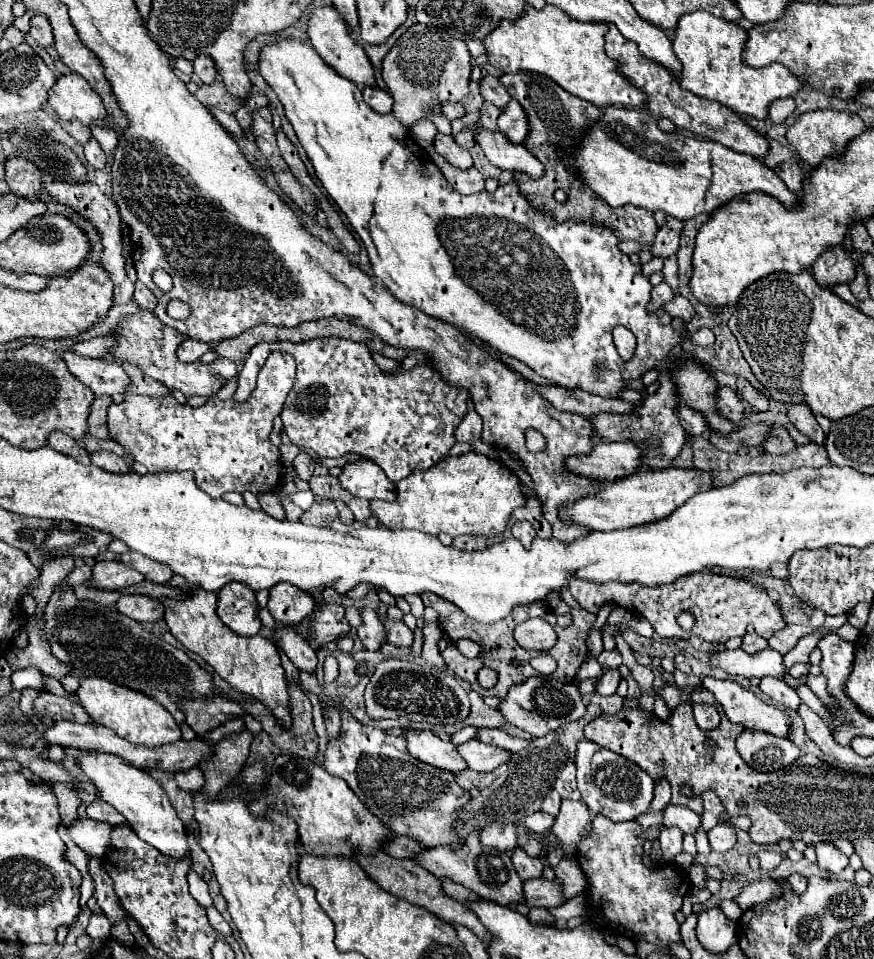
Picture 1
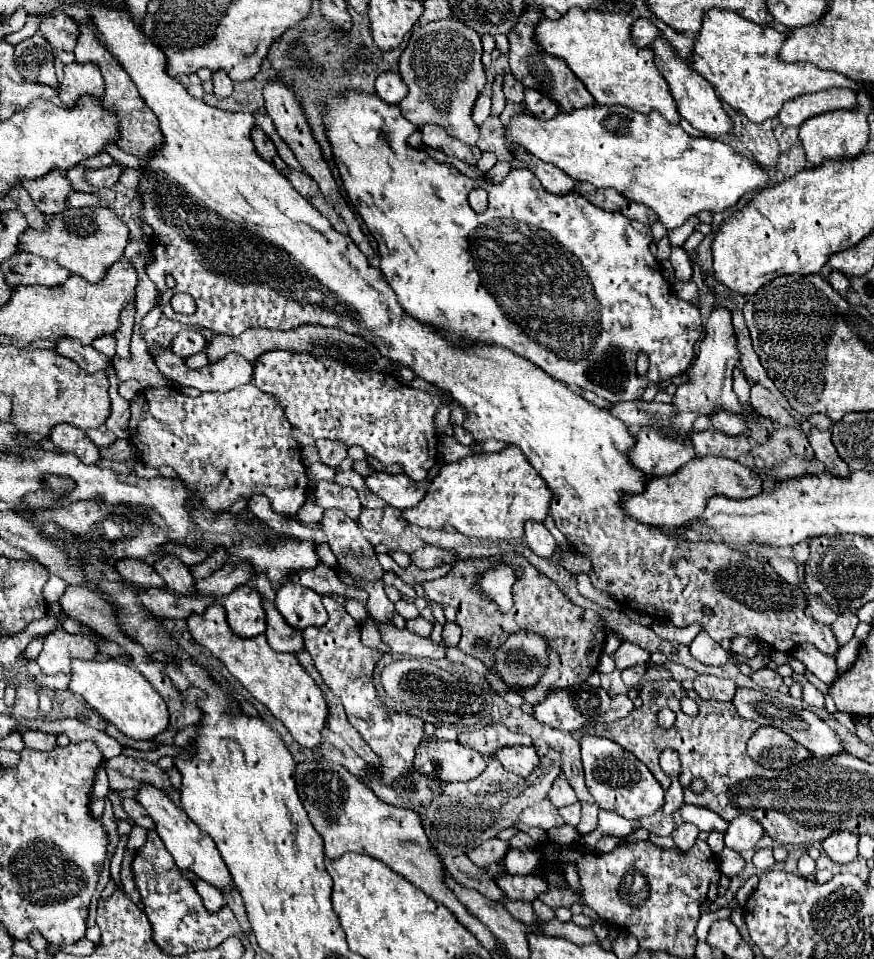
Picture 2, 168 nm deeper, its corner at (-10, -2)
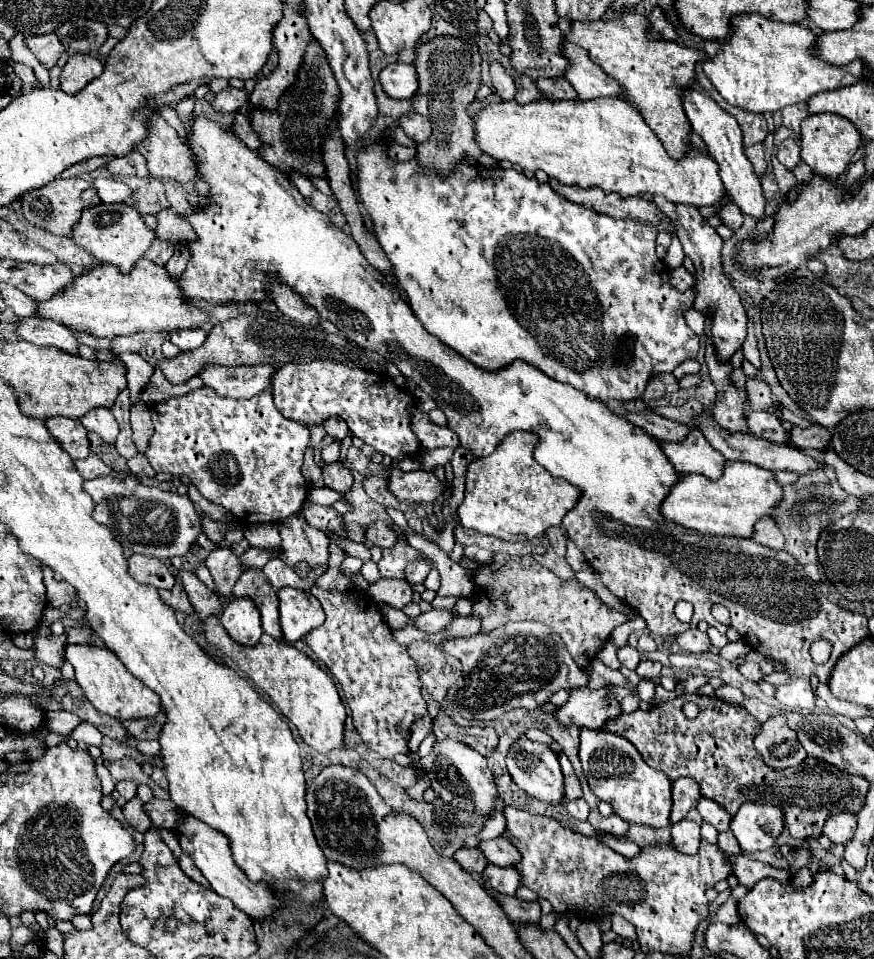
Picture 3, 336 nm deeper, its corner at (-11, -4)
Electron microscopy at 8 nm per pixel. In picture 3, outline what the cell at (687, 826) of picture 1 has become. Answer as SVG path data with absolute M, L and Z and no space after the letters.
M699 798L697 802L697 810L703 818L703 822L709 822L711 826L715 826L719 832L725 832L729 830L729 822L731 822L731 816L719 806L715 804L713 800L707 800L707 798Z

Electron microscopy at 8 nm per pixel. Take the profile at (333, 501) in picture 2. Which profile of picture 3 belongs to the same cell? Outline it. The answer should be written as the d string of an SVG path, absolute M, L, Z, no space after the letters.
M327 464L323 468L323 478L325 478L325 488L331 488L331 490L343 494L343 496L353 486L351 472L345 466L341 466L341 464Z

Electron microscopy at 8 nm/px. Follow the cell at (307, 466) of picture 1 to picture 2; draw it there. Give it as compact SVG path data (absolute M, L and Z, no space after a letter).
M316 440L320 462L336 468L348 454L348 446L338 440Z

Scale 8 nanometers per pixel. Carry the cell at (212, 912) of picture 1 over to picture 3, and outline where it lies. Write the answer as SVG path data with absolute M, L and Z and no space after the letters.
M181 856L181 860L179 860L179 866L181 866L181 870L193 880L193 882L197 882L197 884L201 884L203 888L209 888L209 882L203 878L203 874L195 868L195 864L193 864L193 860L191 858L187 858L187 856Z

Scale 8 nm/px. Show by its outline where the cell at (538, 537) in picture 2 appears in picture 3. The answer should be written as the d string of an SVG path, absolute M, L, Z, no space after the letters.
M559 526L547 530L547 532L545 532L545 538L547 538L547 542L551 544L551 548L555 550L555 554L565 556L565 532L563 532Z

